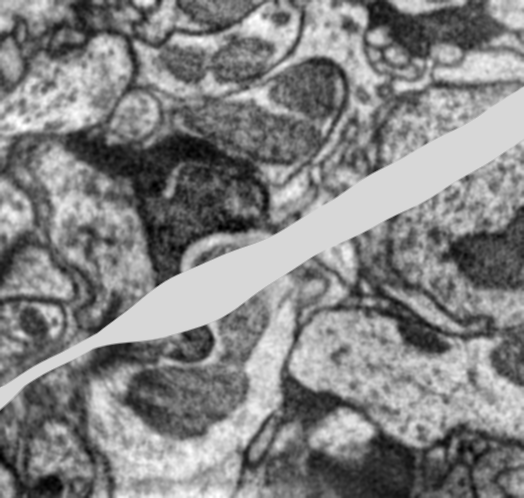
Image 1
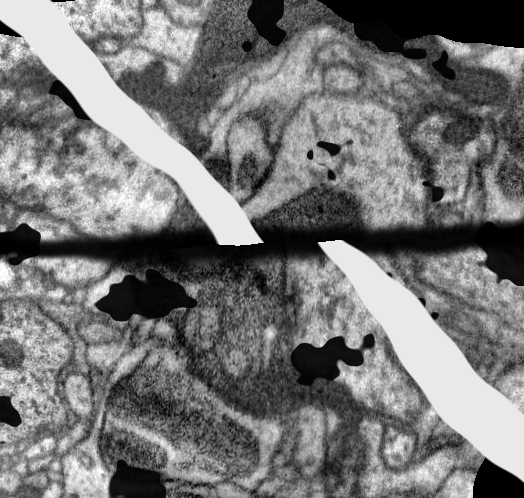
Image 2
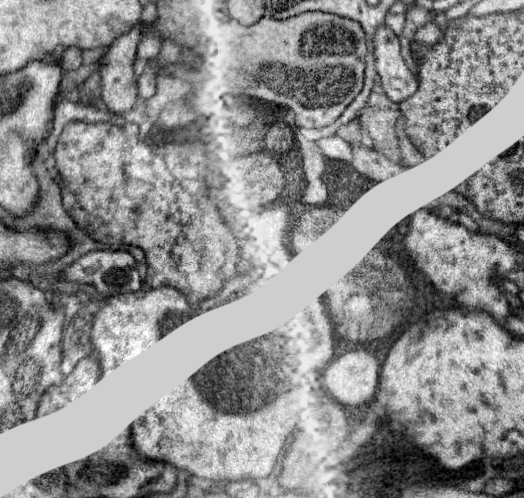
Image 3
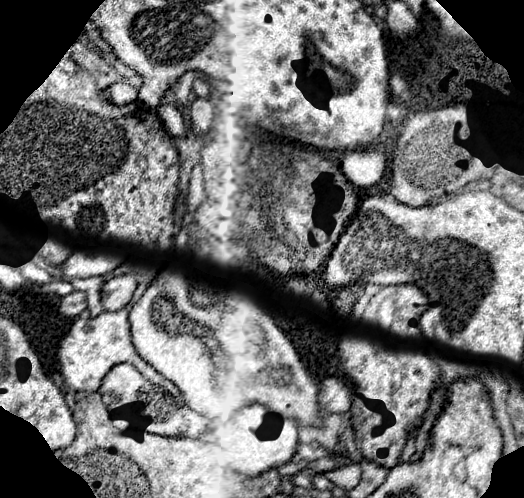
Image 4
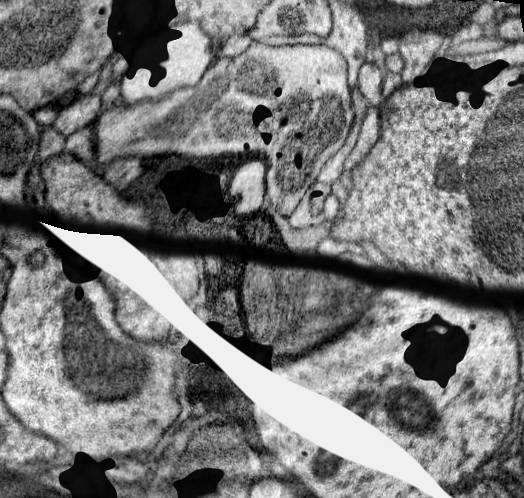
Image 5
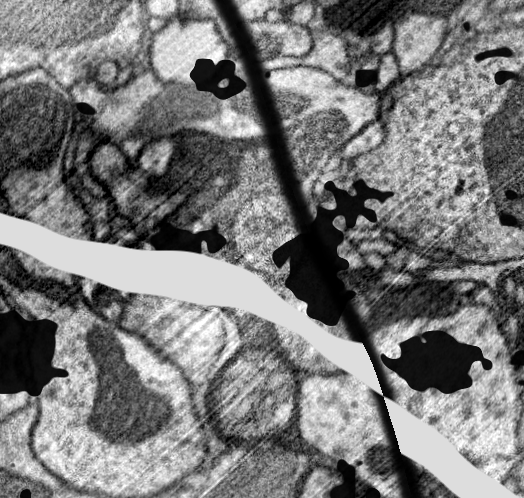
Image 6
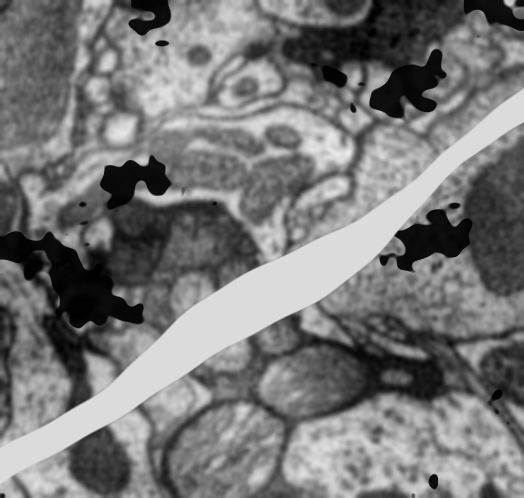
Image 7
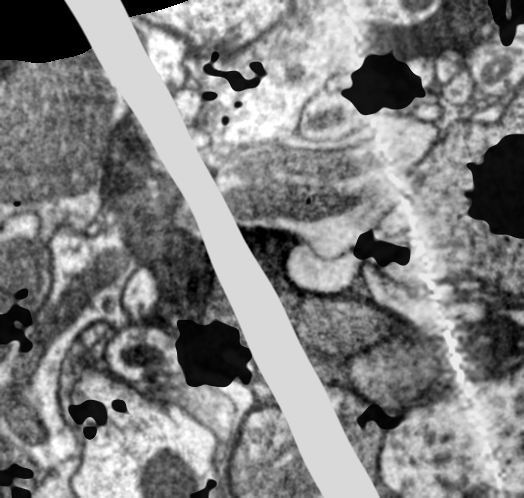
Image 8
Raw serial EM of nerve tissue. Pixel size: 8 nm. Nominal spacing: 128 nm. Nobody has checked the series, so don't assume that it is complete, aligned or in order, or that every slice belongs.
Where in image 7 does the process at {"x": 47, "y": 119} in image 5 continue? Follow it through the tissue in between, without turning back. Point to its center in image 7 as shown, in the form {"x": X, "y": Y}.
{"x": 256, "y": 164}

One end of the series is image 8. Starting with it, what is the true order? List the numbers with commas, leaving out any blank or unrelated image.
8, 7, 6, 5, 4, 3, 2, 1

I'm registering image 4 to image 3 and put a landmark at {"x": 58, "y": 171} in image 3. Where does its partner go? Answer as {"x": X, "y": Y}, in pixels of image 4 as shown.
{"x": 416, "y": 447}

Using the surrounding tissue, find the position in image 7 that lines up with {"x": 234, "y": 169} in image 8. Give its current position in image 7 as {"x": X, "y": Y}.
{"x": 151, "y": 140}

